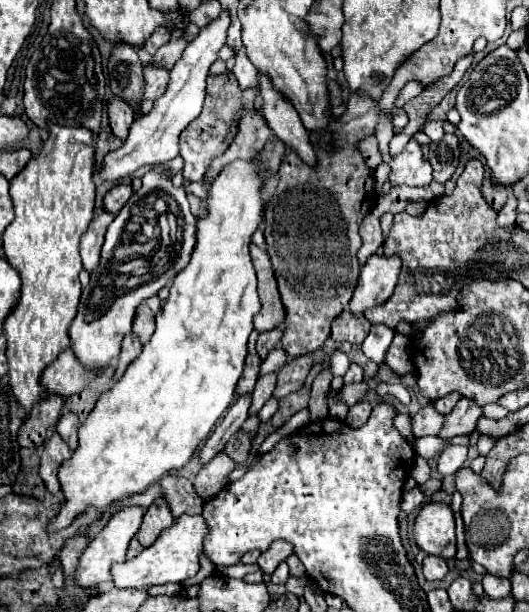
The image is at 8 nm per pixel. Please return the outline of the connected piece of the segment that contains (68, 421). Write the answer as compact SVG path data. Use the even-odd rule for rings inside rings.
M66 413L60 417L56 431L60 433L60 437L68 443L70 451L74 451L76 443L78 443L78 417L74 413Z

